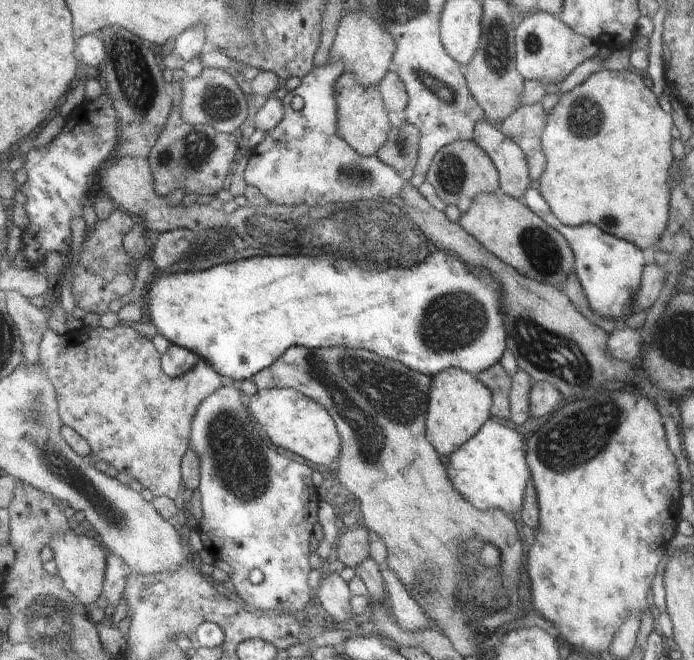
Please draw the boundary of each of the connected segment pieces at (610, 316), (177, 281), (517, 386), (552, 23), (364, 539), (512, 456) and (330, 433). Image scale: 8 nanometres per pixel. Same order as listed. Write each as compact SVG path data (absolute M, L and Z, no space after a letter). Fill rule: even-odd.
M531 186L526 190L522 202L531 208L539 217L560 231L564 240L571 242L574 249L576 274L588 299L588 304L594 314L606 320L625 320L628 314L632 314L632 304L635 303L636 293L642 282L643 268L649 254L645 253L639 245L632 241L616 237L611 233L604 232L596 225L582 224L570 226L559 220L548 202L542 198L537 187Z
M434 248L432 254L422 262L422 264L416 264L414 268L406 268L406 269L398 269L396 270L364 270L364 268L358 268L358 266L346 266L346 268L340 268L338 264L334 266L328 258L320 258L320 260L314 260L314 258L308 258L308 256L302 256L304 253L294 254L294 255L280 255L280 256L264 256L264 257L250 257L249 259L240 259L236 261L232 261L229 263L222 263L217 266L211 267L209 269L203 271L188 271L186 272L182 270L169 270L168 273L163 272L156 275L156 277L151 281L148 286L146 297L148 299L148 303L150 304L152 321L158 328L158 332L161 333L166 340L170 344L184 347L186 350L190 350L190 352L195 353L198 357L204 359L209 365L212 365L212 368L215 368L216 372L220 372L222 376L228 376L230 380L250 380L253 376L256 376L258 372L263 371L264 368L270 367L271 364L274 364L276 360L280 358L288 350L288 348L294 347L294 344L298 344L298 346L304 346L308 349L316 349L320 348L320 346L348 346L348 348L364 348L364 350L372 350L372 352L376 352L378 356L384 356L384 358L388 358L388 360L396 360L396 362L402 362L402 364L408 364L408 368L412 369L414 372L420 372L420 374L424 374L426 376L434 376L436 372L444 371L444 368L456 367L459 369L464 369L466 372L472 373L473 375L477 375L482 371L486 371L487 368L490 368L493 364L499 363L502 354L507 349L507 329L504 328L504 318L503 313L500 312L500 284L498 284L498 280L494 280L492 276L490 276L490 272L486 272L486 270L478 270L478 268L470 268L468 264L464 264L458 256L454 256L452 252L446 252L446 250L437 250Z
M518 369L516 374L511 378L511 389L509 394L510 420L514 424L522 424L528 420L530 412L528 406L531 406L531 390L534 381L527 372Z
M530 12L521 15L515 30L516 68L525 80L538 80L546 87L548 84L562 83L564 78L588 58L598 55L600 45L576 32L558 17L544 12Z
M365 526L345 528L335 546L338 560L345 566L355 568L369 557L368 548L373 536Z
M492 419L483 424L482 430L474 438L450 455L444 468L452 486L477 509L500 509L502 512L516 514L516 510L523 508L530 478L526 457L518 432Z
M289 388L258 389L247 401L257 426L262 425L271 440L285 451L302 456L314 466L333 468L340 454L340 433L330 413L319 402Z

